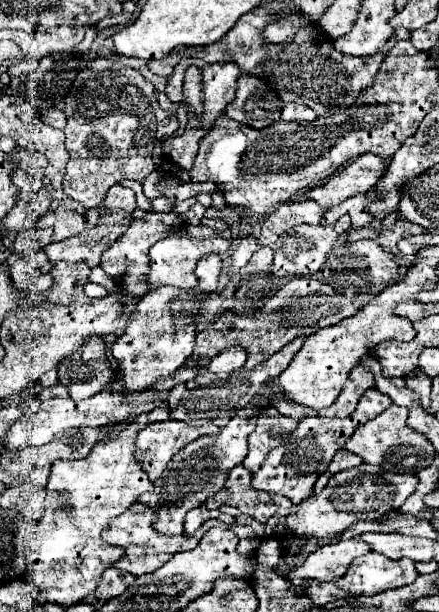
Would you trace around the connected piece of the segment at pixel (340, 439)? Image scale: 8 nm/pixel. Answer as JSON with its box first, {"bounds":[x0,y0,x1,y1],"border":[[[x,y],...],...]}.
{"bounds":[252,390,392,504],"border":[[[366,390],[366,394],[362,394],[354,414],[350,414],[348,418],[320,418],[320,416],[308,416],[304,420],[300,420],[298,428],[292,432],[290,440],[284,446],[274,448],[266,460],[262,462],[260,470],[252,474],[252,486],[256,490],[264,490],[268,494],[282,494],[288,500],[292,500],[292,504],[300,504],[304,498],[308,498],[312,494],[312,486],[318,480],[318,476],[326,470],[326,466],[330,464],[332,456],[346,444],[348,436],[362,424],[366,424],[368,420],[376,418],[380,412],[384,412],[392,402],[388,400],[386,394],[378,392],[378,390]]]}

